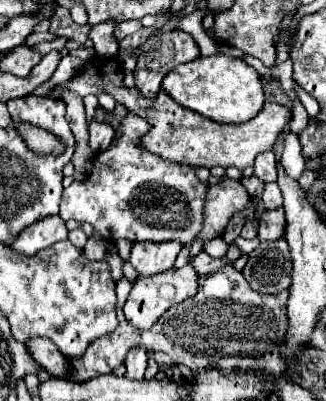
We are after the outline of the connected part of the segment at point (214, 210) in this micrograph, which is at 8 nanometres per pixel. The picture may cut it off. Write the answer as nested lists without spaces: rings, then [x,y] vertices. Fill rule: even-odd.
[[[225,177],[219,185],[211,185],[205,203],[205,223],[199,233],[199,239],[209,241],[223,233],[229,219],[241,211],[251,201],[251,195],[245,191],[241,181]]]

